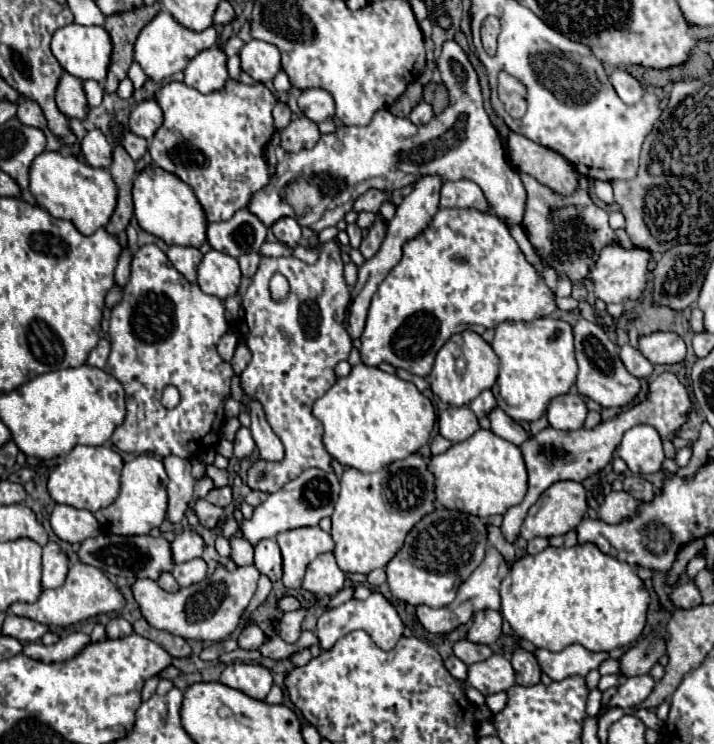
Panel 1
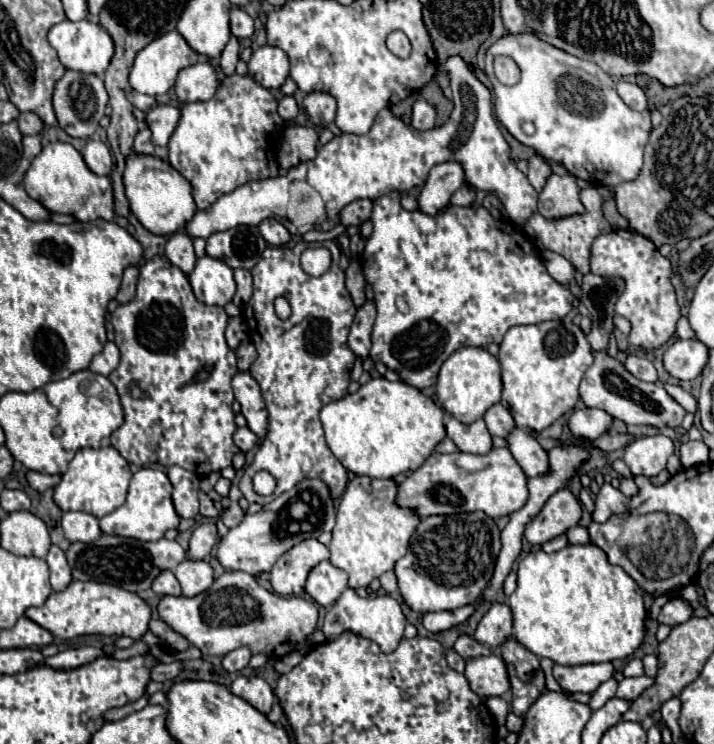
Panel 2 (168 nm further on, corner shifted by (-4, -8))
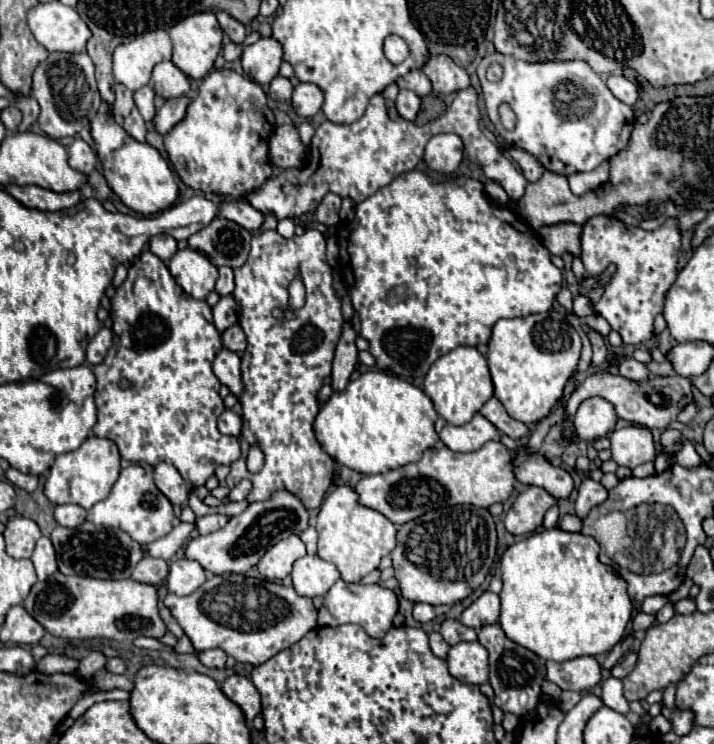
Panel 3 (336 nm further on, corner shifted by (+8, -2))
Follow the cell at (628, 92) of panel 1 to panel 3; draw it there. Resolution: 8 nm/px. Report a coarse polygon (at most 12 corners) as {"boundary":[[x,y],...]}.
{"boundary":[[610,75],[608,89],[626,105],[636,103],[638,89],[624,75]]}

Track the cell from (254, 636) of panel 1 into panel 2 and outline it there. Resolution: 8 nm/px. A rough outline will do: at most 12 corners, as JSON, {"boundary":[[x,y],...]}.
{"boundary":[[246,647],[224,655],[222,667],[238,673],[248,665],[250,651]]}

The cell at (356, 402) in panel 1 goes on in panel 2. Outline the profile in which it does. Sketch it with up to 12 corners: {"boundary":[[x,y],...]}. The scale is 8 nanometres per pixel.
{"boundary":[[384,377],[320,411],[356,475],[416,471],[446,437],[444,411]]}

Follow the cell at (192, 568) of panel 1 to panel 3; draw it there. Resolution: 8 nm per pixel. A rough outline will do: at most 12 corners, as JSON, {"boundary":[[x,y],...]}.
{"boundary":[[188,559],[170,565],[168,589],[190,595],[206,581],[202,565]]}

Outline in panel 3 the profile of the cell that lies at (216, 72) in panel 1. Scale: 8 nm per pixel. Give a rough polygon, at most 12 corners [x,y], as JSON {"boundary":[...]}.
{"boundary":[[172,61],[156,65],[150,79],[164,99],[186,95],[192,79]]}

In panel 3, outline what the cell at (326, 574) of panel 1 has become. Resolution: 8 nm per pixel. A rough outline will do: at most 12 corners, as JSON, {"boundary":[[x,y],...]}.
{"boundary":[[318,555],[294,563],[298,595],[322,597],[340,573]]}

